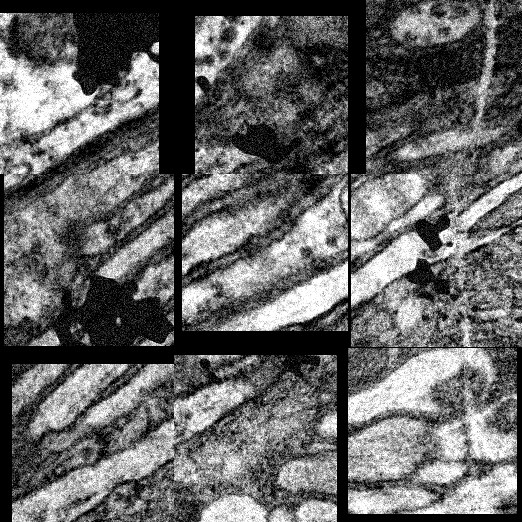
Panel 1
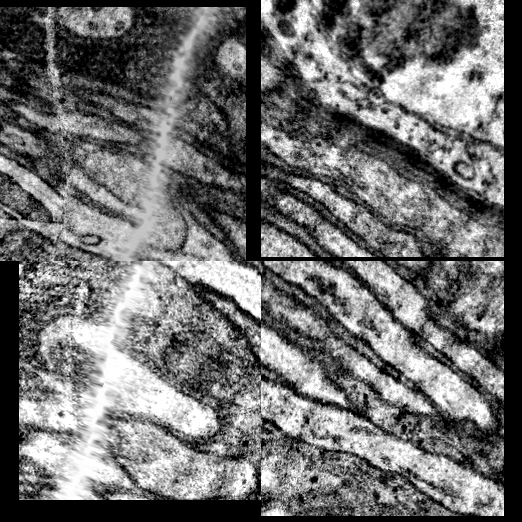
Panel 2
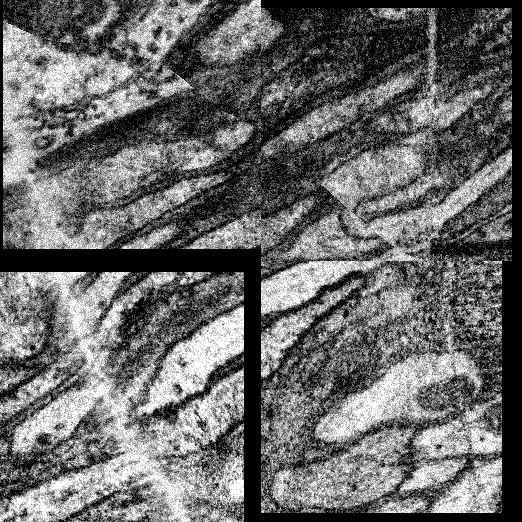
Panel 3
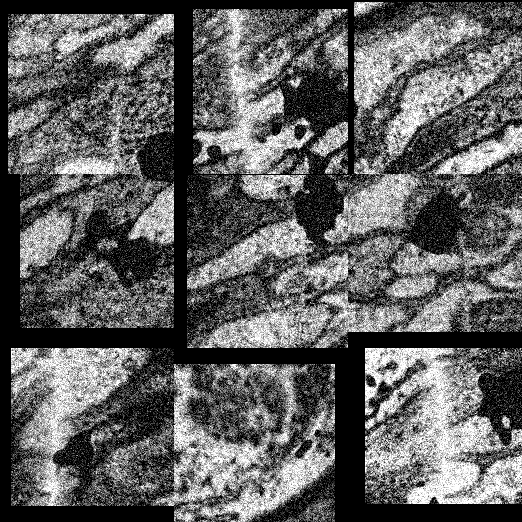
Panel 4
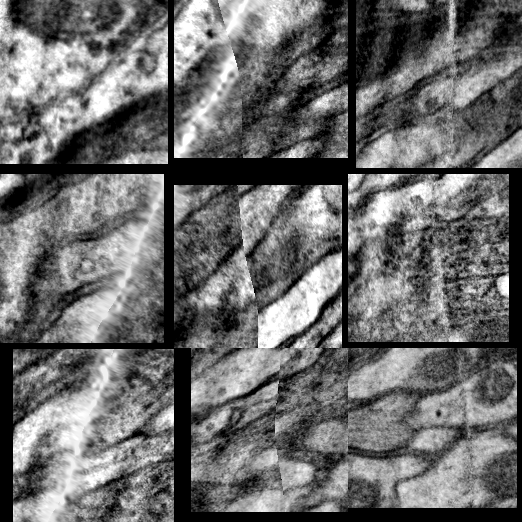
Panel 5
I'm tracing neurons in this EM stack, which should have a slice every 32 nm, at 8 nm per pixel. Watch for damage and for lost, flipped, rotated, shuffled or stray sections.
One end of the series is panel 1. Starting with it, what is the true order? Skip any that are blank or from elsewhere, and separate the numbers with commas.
1, 2, 3, 5, 4

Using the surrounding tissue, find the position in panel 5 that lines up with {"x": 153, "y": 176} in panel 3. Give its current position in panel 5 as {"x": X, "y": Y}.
{"x": 131, "y": 200}

